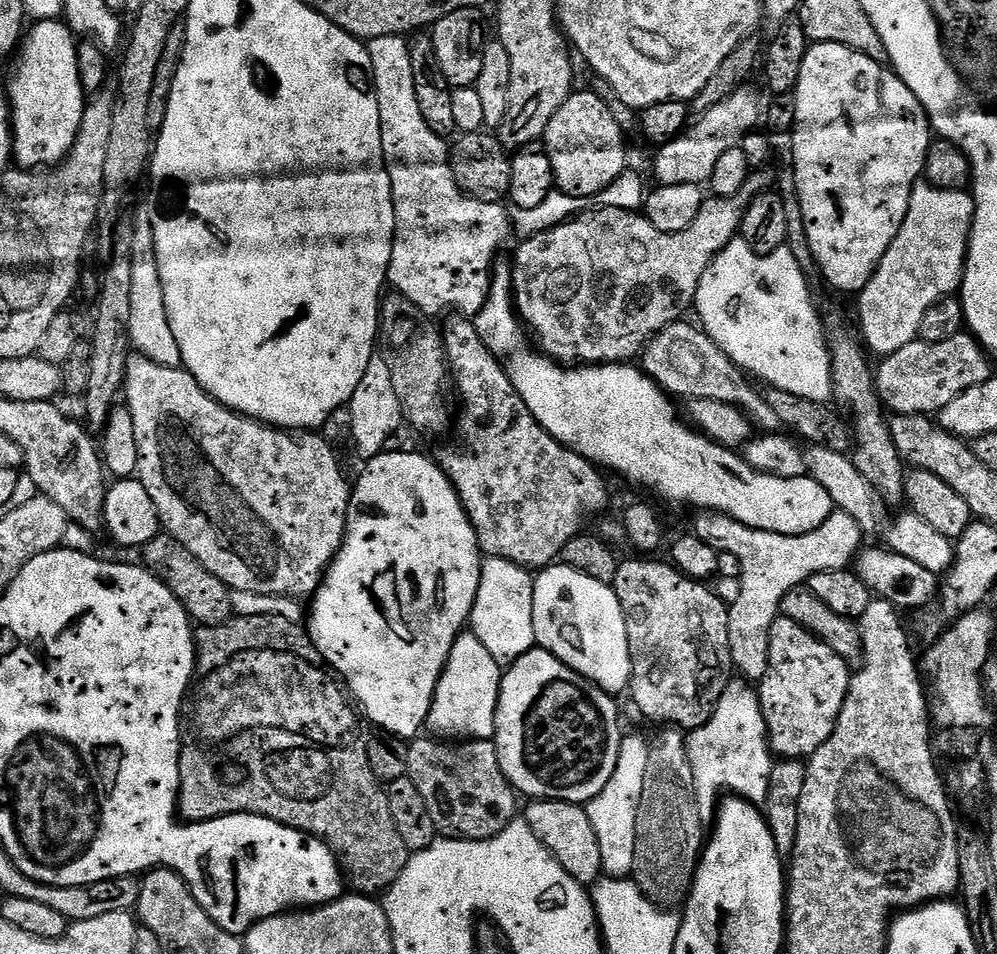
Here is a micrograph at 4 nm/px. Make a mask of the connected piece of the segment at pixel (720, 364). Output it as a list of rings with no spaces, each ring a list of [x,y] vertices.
[[[684,323],[666,326],[645,344],[642,353],[643,371],[673,398],[684,396],[685,401],[713,400],[733,404],[735,408],[741,408],[759,427],[761,424],[764,427],[761,429],[779,429],[781,423],[778,414],[770,410],[759,391],[756,393],[752,389],[753,381],[711,340],[703,327]]]

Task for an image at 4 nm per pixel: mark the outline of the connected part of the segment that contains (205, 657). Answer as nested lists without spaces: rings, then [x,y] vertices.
[[[233,615],[231,620],[209,628],[200,626],[195,629],[196,637],[196,674],[186,693],[184,707],[180,713],[180,794],[178,812],[185,821],[199,822],[217,820],[220,816],[265,816],[288,828],[297,828],[308,836],[317,836],[336,854],[341,869],[357,893],[380,894],[391,886],[402,874],[410,855],[406,842],[394,826],[390,815],[390,802],[385,785],[370,770],[368,757],[369,737],[364,736],[360,725],[361,717],[335,672],[328,667],[316,643],[308,637],[307,631],[284,616],[240,616]]]

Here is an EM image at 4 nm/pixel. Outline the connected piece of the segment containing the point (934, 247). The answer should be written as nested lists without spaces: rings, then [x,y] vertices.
[[[918,182],[914,186],[914,190],[910,194],[910,206],[906,210],[906,218],[902,222],[902,230],[898,230],[898,238],[894,238],[894,242],[890,246],[890,250],[886,250],[886,254],[882,258],[882,262],[878,266],[876,273],[870,278],[870,282],[858,293],[860,300],[860,320],[858,319],[858,330],[862,335],[862,339],[869,353],[875,354],[877,357],[883,358],[894,354],[898,350],[902,350],[902,346],[906,346],[912,340],[917,339],[922,326],[922,317],[926,315],[926,310],[930,310],[930,306],[934,306],[934,302],[944,299],[945,296],[953,295],[959,289],[961,280],[964,279],[964,263],[968,261],[968,239],[972,233],[972,223],[974,222],[974,214],[976,213],[976,201],[972,199],[967,191],[961,190],[942,190],[935,188],[927,182]]]

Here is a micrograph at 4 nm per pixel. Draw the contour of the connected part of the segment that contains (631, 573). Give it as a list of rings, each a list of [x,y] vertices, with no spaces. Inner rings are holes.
[[[636,558],[640,560],[621,559],[618,566],[618,574],[611,584],[616,591],[618,602],[622,606],[622,614],[626,618],[626,642],[630,646],[630,662],[632,663],[632,683],[630,685],[630,697],[636,703],[636,708],[648,720],[653,720],[656,724],[664,724],[660,726],[671,726],[681,730],[691,730],[706,726],[706,722],[710,722],[710,718],[714,714],[714,710],[718,706],[718,702],[722,698],[722,694],[727,690],[730,681],[734,676],[732,666],[732,655],[730,654],[730,638],[728,637],[728,610],[729,605],[723,604],[716,597],[715,591],[707,583],[691,580],[689,576],[685,576],[671,563],[656,560],[660,558]]]

